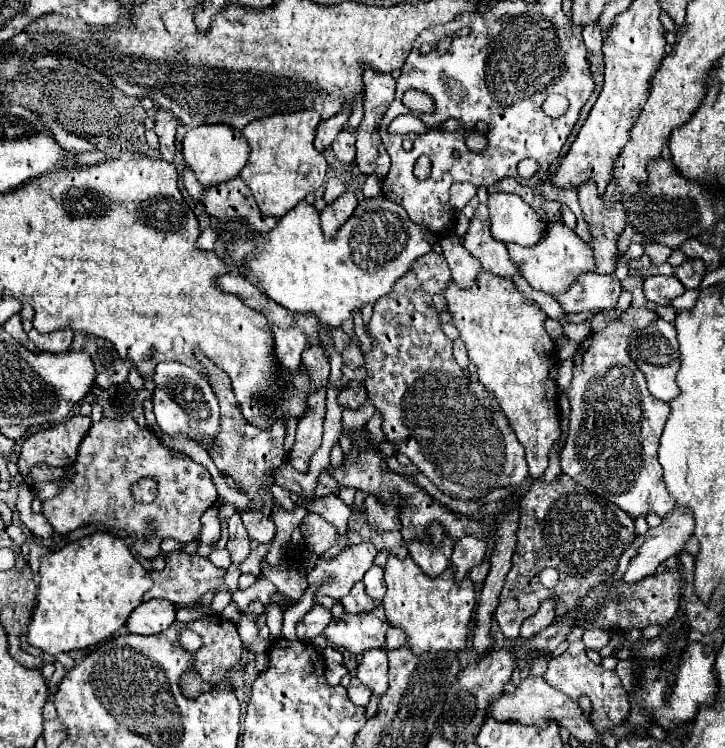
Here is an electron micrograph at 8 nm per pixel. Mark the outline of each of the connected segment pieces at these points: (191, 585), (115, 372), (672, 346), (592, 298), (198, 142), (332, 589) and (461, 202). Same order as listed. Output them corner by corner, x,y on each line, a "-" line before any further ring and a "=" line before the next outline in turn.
171,552
167,554
167,566
161,572
151,572
153,588
143,596
145,600
151,598
165,598
175,606
195,606
197,598
201,598
207,592
217,592
223,588
225,570
217,568
209,562
209,558
203,558
199,554
183,554
183,552
=
75,334
73,344
71,344
69,350
85,350
91,356
91,360
95,364
95,370
97,370
95,384
103,390
127,382
129,370
133,368
131,362
123,362
119,358
117,350
113,348
113,344
103,340
103,338
=
659,318
653,326
637,330
633,334
633,342
631,342
631,356
635,358
637,366
645,374
647,388
651,390
651,394
655,398
669,402
679,394
679,386
675,384
675,376
677,376
681,360
679,360
679,340
677,340
677,332
675,332
673,324
=
589,272
579,276
569,292
555,296
565,312
587,312
587,310
607,310
615,308
621,294
621,282
611,274
=
209,124
209,126
199,126
189,130
183,138
181,152
187,168
197,176
199,184
203,188
211,188
211,184
223,184
239,176
239,172
247,164
247,156
251,148
247,140
243,140
243,134
239,130
233,130
231,126
225,124
=
369,540
357,546
347,546
333,560
319,558
317,566
307,574
307,582
309,586
317,586
317,594
341,600
355,582
363,580
365,572
373,566
375,554
377,550
=
453,184
451,186
451,206
463,210
463,206
477,194
477,188
471,184

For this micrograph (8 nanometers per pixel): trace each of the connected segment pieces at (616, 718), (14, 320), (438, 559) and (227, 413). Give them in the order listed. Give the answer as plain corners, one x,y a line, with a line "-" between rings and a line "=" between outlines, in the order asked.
571,642
571,646
567,648
565,654
553,658
549,662
549,668
547,672
543,674
543,678
553,684
555,688
559,688
563,694
567,694
569,698
577,700
581,694
587,694
591,698
591,704
593,704
593,722
597,728
605,730
613,724
619,724
627,718
629,714
629,700
627,700
627,692
625,688
621,686
621,680
617,676
615,670
605,670
603,666
597,666
593,664
589,658
587,658
587,652
585,652
585,644
583,642
=
19,314
11,316
11,318
3,324
3,328
5,328
17,342
21,342
27,350
31,350
31,352
39,352
39,350
35,348
35,344
31,344
31,340
27,338
27,332
25,332
23,326
21,326
21,318
19,318
=
431,525
428,532
431,538
430,543
411,540
411,542
407,542
407,550
409,550
409,556
413,558
413,562
429,578
437,578
451,564
449,559
453,552
454,542
444,534
444,528
440,525
=
197,356
203,364
207,364
207,374
209,374
209,384
219,400
219,406
221,406
221,432
217,434
217,438
207,446
207,452
211,454
213,462
217,464
217,468
231,476
243,490
247,492
255,506
253,508
259,508
263,514
269,514
269,502
271,502
271,492
267,490
269,484
273,484
273,478
271,478
271,472
275,468
279,468
287,456
283,452
283,438
285,438
285,422
283,420
275,420
271,424
269,430
259,430
255,426
251,426
247,420
243,420
241,416
241,408
233,396
233,390
231,390
231,382
229,382
229,376
223,374
215,364
211,364
209,360
205,360
205,356

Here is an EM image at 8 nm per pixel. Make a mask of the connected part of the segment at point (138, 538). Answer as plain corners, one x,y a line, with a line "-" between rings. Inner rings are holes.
103,418
93,424
79,446
73,468
77,472
75,478
59,492
59,496
43,502
41,512
55,532
69,534
89,524
103,524
115,532
125,530
127,536
135,536
131,544
133,552
149,560
161,554
159,544
165,538
173,538
181,544
197,542
201,534
199,518
217,500
215,484
205,466
187,456
173,456
149,428
139,428
133,418
-
145,476
151,476
157,482
157,496
151,504
139,504
131,496
131,486
-
149,518
155,520
155,536
145,542
143,532

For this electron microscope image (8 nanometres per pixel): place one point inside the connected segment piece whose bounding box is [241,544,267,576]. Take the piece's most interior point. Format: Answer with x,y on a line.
252,563

